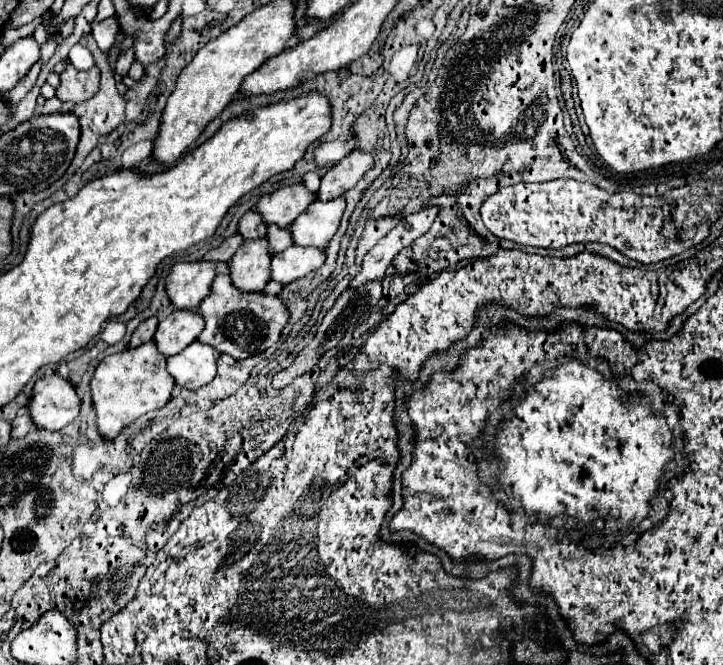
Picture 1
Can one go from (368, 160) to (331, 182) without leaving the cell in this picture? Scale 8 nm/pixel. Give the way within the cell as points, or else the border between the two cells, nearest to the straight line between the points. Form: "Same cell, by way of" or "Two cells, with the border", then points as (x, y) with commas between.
Same cell, by way of (349, 178)

